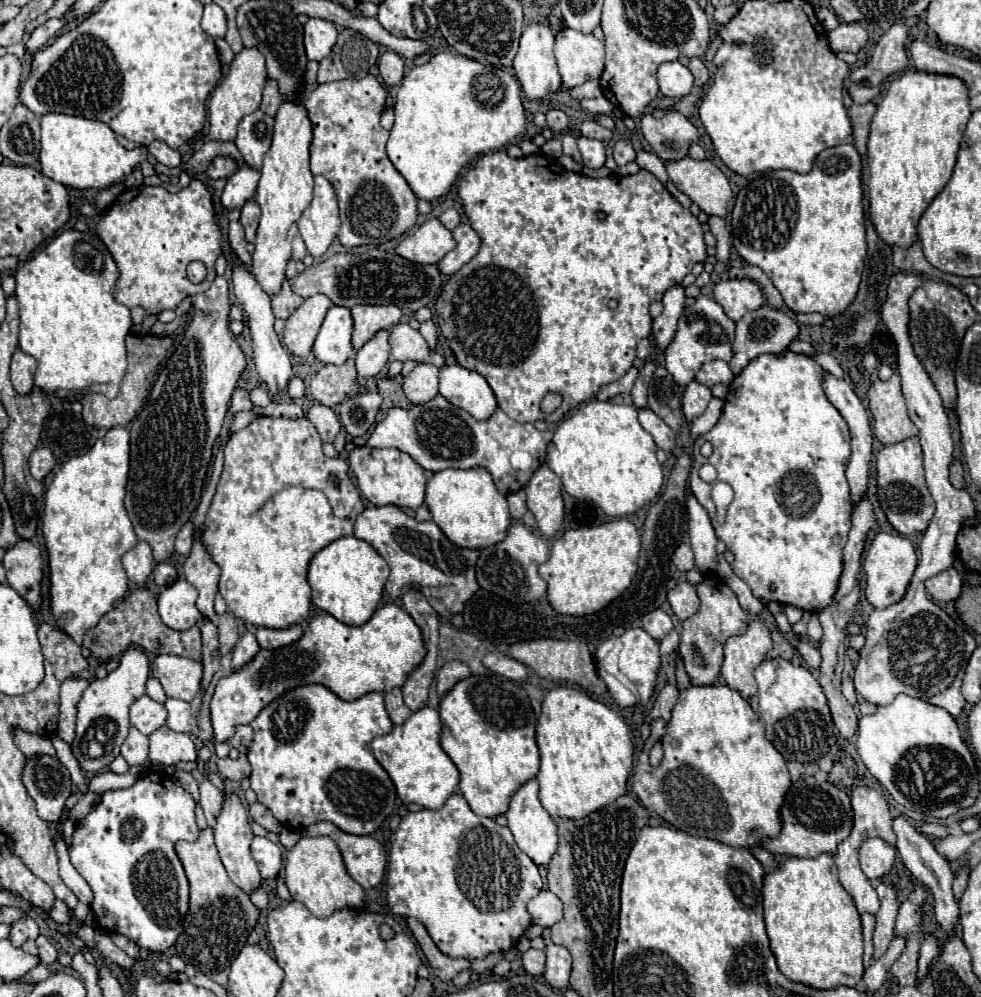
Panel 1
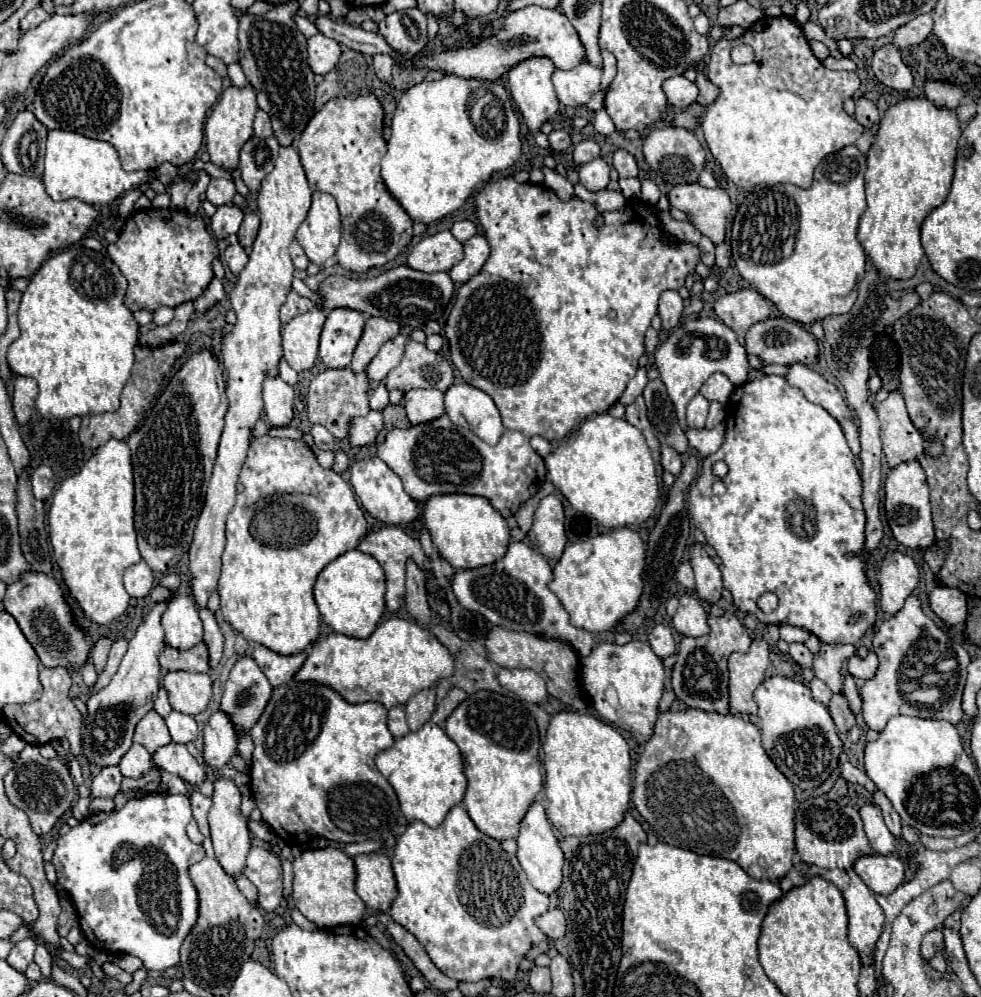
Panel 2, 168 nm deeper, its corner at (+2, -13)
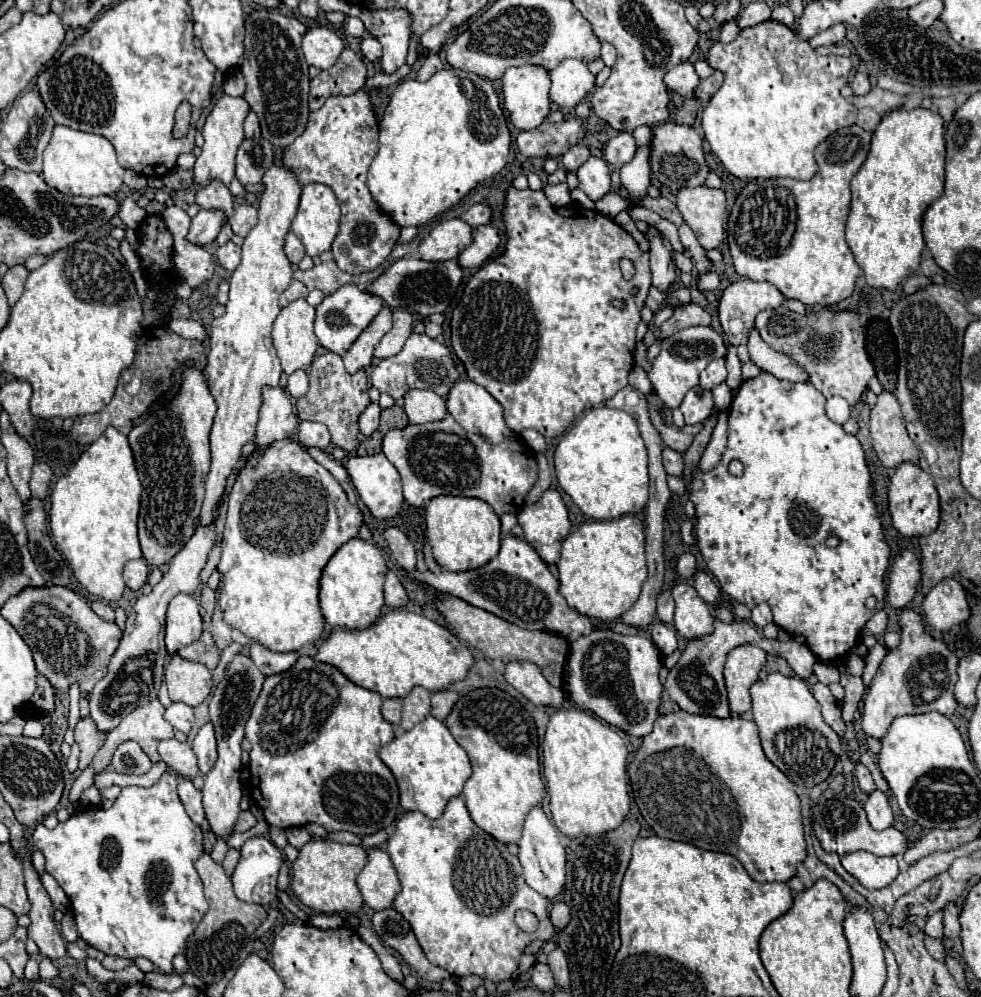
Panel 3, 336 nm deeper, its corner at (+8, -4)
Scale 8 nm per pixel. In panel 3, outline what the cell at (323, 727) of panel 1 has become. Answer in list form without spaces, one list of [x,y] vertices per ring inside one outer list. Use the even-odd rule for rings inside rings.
[[[300,656],[298,662],[290,670],[266,678],[264,688],[262,688],[262,692],[252,708],[252,714],[246,722],[246,738],[252,744],[252,750],[250,750],[250,794],[252,794],[252,800],[262,808],[264,818],[270,826],[286,830],[290,826],[304,826],[310,822],[318,822],[320,826],[324,826],[326,832],[346,830],[346,832],[352,832],[358,836],[368,836],[382,828],[390,828],[394,824],[394,820],[398,816],[398,786],[396,786],[392,772],[378,758],[378,750],[394,738],[394,726],[382,718],[380,706],[382,706],[382,696],[378,692],[372,692],[372,690],[352,684],[334,666],[314,662],[310,656]]]

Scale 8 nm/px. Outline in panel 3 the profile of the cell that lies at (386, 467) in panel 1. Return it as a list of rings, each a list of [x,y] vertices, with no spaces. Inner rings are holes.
[[[382,452],[372,454],[372,456],[350,456],[346,460],[346,470],[348,470],[348,476],[350,476],[360,500],[368,506],[368,510],[372,512],[374,518],[386,520],[386,518],[392,518],[392,516],[396,516],[400,512],[402,502],[404,502],[400,474],[388,462],[388,458]]]

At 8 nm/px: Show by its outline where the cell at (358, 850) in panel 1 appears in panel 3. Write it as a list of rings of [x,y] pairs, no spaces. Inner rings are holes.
[[[382,848],[368,850],[368,862],[358,874],[358,890],[372,910],[386,910],[400,892],[400,882],[390,856]]]

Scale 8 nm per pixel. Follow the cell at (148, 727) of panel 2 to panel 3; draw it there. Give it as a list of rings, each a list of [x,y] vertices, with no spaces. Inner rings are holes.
[[[152,700],[152,702],[148,702],[146,706],[140,706],[140,708],[136,708],[132,714],[128,714],[128,716],[122,720],[122,724],[120,724],[116,730],[112,730],[112,732],[108,734],[104,746],[102,746],[102,748],[98,750],[98,754],[94,756],[94,762],[90,762],[90,766],[86,766],[86,770],[82,770],[82,772],[78,774],[76,782],[74,782],[72,788],[70,788],[70,800],[72,800],[72,802],[78,802],[82,790],[86,790],[86,788],[90,788],[90,786],[94,784],[94,776],[100,774],[100,772],[104,772],[104,770],[108,768],[114,750],[116,750],[122,742],[126,742],[126,740],[138,742],[140,748],[146,752],[146,756],[148,756],[154,764],[160,762],[160,754],[158,754],[158,750],[156,750],[156,748],[158,748],[158,742],[160,742],[162,738],[174,738],[174,728],[164,720],[162,714],[164,714],[164,706],[162,706],[158,700]]]

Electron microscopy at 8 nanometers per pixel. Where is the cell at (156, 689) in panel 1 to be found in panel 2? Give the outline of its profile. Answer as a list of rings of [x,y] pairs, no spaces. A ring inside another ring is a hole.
[[[160,687],[158,699],[156,699],[156,703],[154,703],[154,711],[156,711],[158,715],[162,715],[162,717],[166,717],[166,715],[172,711],[172,707],[170,707],[170,703],[168,703],[168,693],[166,693],[164,687]]]

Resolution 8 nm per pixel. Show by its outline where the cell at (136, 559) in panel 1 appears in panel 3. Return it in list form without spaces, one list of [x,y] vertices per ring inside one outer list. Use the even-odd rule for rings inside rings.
[[[138,558],[138,560],[130,560],[126,566],[124,566],[124,582],[130,590],[138,590],[142,588],[142,584],[146,582],[148,578],[148,564],[144,558]]]

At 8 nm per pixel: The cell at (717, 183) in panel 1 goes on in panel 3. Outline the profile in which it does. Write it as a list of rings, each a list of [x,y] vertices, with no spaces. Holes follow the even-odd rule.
[[[698,186],[682,188],[676,194],[676,206],[684,222],[694,230],[700,244],[706,250],[718,248],[724,238],[724,216],[726,216],[726,198],[724,190]]]

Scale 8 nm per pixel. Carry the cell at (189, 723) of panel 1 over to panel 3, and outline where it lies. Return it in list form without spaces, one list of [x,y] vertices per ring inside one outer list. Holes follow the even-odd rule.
[[[172,704],[166,708],[164,712],[164,718],[180,732],[190,732],[192,724],[194,724],[194,714],[192,714],[192,708],[188,704]]]

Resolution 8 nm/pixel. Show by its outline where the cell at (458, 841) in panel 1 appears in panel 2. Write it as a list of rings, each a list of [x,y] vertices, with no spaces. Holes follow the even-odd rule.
[[[460,805],[448,811],[438,829],[432,829],[422,821],[410,823],[406,833],[396,841],[392,867],[398,881],[398,897],[390,909],[392,919],[412,931],[432,957],[432,963],[456,981],[514,981],[518,965],[528,949],[540,941],[548,941],[548,937],[534,923],[538,915],[548,911],[548,895],[536,891],[528,883],[518,859],[508,855],[498,841],[480,833],[466,809]]]

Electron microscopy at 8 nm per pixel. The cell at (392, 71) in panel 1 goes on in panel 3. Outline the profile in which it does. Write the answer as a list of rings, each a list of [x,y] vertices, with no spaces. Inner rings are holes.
[[[366,38],[364,42],[362,42],[362,54],[370,60],[370,62],[378,62],[380,58],[382,58],[382,46],[380,46],[380,42],[376,40],[376,38]]]

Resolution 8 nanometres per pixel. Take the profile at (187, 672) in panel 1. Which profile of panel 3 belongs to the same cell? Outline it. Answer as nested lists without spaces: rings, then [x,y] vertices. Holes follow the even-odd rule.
[[[174,654],[164,670],[164,682],[172,702],[184,702],[188,706],[202,704],[212,688],[212,674],[204,664],[190,662]]]

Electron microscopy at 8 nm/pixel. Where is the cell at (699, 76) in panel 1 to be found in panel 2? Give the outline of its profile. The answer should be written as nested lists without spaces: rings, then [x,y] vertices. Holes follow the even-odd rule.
[[[698,71],[696,85],[698,85],[698,89],[700,89],[698,103],[700,103],[700,105],[704,105],[704,107],[706,107],[706,105],[710,105],[710,103],[714,103],[714,101],[716,101],[716,97],[720,95],[720,89],[718,89],[714,83],[710,83],[702,71]]]

